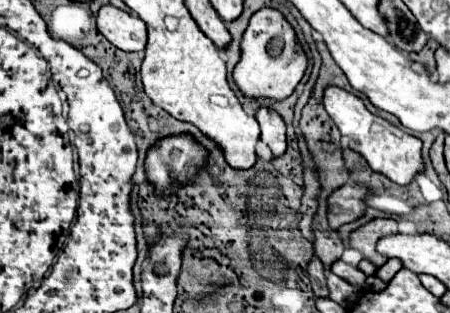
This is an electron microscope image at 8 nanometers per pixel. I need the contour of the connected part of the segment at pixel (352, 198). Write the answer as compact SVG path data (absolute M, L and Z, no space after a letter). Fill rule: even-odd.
M345 183L343 187L335 189L329 197L329 213L327 213L327 221L331 229L339 229L343 223L349 223L357 217L363 215L365 211L365 203L363 197L367 195L367 187L361 187L357 183Z

